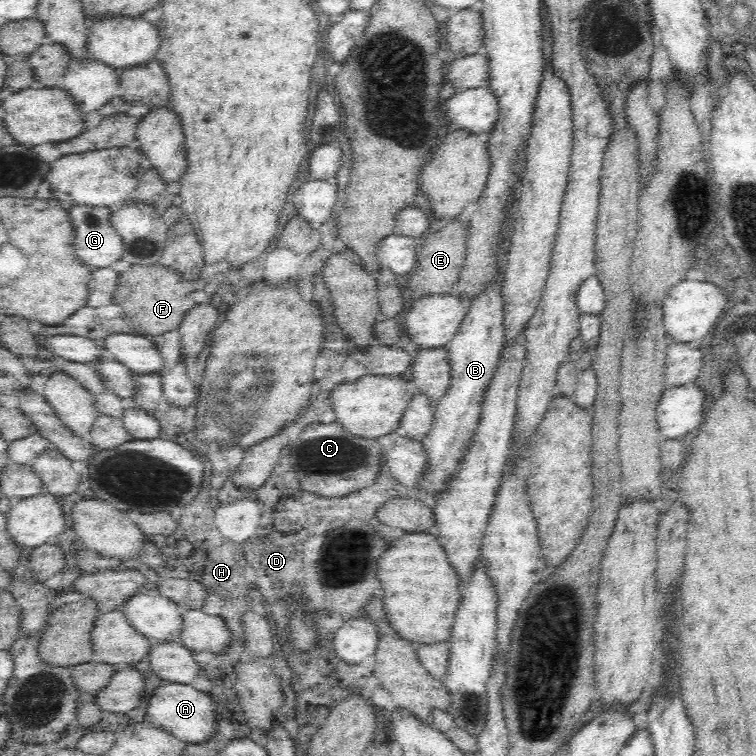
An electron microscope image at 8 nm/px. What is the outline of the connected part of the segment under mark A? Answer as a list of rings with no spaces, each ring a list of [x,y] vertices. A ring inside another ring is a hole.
[[[161,682],[147,697],[147,701],[146,723],[154,728],[161,728],[184,744],[200,744],[216,732],[213,701],[207,692],[200,691],[190,684]]]

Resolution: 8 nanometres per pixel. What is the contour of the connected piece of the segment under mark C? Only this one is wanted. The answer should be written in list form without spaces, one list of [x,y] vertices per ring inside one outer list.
[[[337,422],[316,423],[307,426],[298,440],[290,443],[287,455],[304,492],[314,492],[324,497],[343,497],[375,481],[382,460],[382,446],[376,439],[344,432]]]

